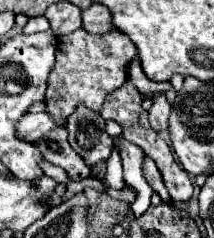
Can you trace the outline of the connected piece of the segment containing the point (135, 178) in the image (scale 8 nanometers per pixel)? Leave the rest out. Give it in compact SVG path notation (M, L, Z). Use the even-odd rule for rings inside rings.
M120 137L114 139L114 145L118 145L122 151L124 181L126 181L126 185L130 185L136 191L136 201L130 207L132 207L134 215L140 217L150 207L150 199L154 195L154 189L150 187L150 183L144 177L146 153L138 145L134 145L126 139L120 139Z

